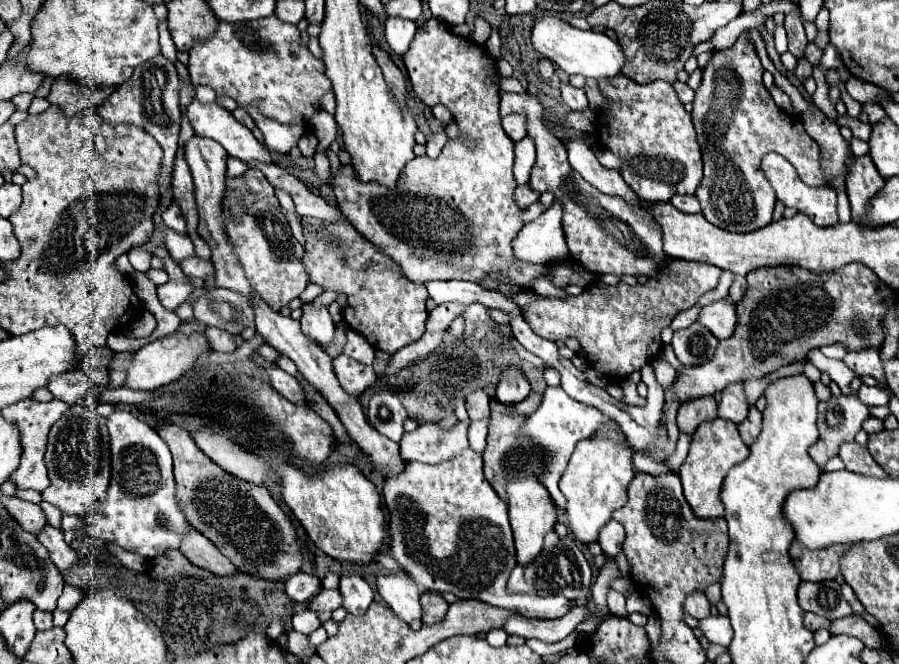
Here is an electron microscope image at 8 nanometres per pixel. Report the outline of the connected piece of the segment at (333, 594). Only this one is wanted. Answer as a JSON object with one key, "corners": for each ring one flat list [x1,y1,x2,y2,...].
{"corners":[[322,589,322,591,310,601,310,607,308,607,308,609,310,609,312,613,320,615,320,613,324,613,324,611,334,611,334,609,338,609,340,603,342,603,342,599,340,599,340,591,338,591,338,589,334,589,334,591]]}

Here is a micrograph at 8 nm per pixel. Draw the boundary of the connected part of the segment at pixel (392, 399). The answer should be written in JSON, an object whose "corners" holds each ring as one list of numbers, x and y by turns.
{"corners":[[380,391,376,395,370,397,368,403,368,423,382,433,384,437,392,439,392,441,400,441,400,437,404,435,402,423,406,419,406,409,400,403,400,399,390,393,390,391]]}

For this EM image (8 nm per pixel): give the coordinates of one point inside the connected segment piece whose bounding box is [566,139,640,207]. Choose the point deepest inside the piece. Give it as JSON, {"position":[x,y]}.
{"position":[582,159]}

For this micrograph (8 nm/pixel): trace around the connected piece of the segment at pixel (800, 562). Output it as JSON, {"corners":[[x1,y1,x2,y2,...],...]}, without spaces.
{"corners":[[792,543,790,545,790,559,796,567,802,581,826,581,836,579,840,573,840,555,850,545,834,545,828,549,806,551,806,547]]}

